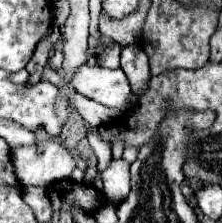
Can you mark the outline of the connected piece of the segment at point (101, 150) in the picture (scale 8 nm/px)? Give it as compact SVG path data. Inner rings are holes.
M87 133L87 139L89 139L89 145L93 147L93 151L95 151L95 155L97 155L97 181L93 181L93 185L95 185L95 189L101 189L103 191L103 181L101 181L101 175L103 175L103 171L109 167L109 163L111 163L111 149L109 149L109 145L103 141L103 139L99 139L97 135L93 135L93 133Z

